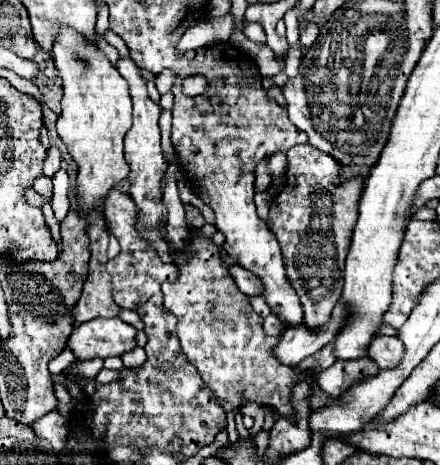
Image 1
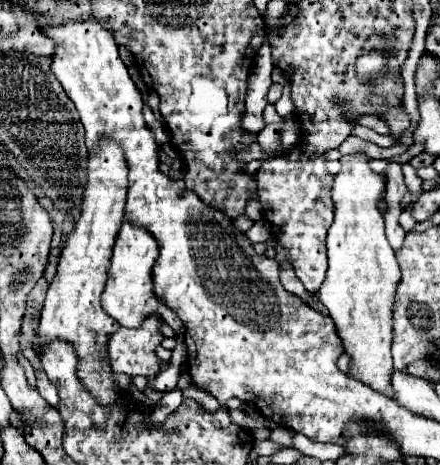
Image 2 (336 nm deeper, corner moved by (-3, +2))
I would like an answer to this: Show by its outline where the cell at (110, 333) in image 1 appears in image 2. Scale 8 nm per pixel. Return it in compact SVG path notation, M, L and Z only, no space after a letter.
M149 315L135 329L119 329L109 337L109 361L115 373L155 377L159 373L159 357L155 349L161 345L163 335L159 331L161 319Z

